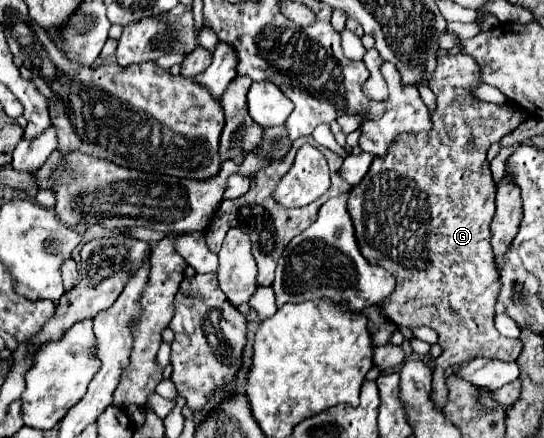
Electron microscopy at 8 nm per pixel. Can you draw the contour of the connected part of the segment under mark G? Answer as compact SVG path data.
M455 54L455 56L441 56L439 64L437 64L437 72L433 74L433 80L429 82L429 88L435 92L437 96L437 108L431 116L433 120L433 132L423 132L417 136L401 136L401 140L397 140L397 144L393 144L393 148L389 148L389 152L385 154L385 158L375 158L371 168L369 168L369 176L365 176L365 180L361 180L361 184L357 184L355 188L351 188L351 196L349 196L349 214L353 216L353 224L355 224L355 232L357 232L357 240L361 246L361 254L371 262L377 264L385 270L389 270L395 278L397 278L397 288L393 292L393 296L389 296L389 300L385 300L385 304L381 304L385 316L389 316L389 320L393 320L397 326L429 326L437 332L439 336L439 346L443 348L441 354L435 361L435 369L433 372L433 390L431 390L431 400L435 402L435 406L439 410L443 410L443 406L447 404L447 384L445 384L445 369L455 364L465 364L473 358L497 358L497 360L517 360L517 356L521 354L521 340L509 340L497 334L497 330L493 328L493 316L495 316L495 302L497 302L497 292L499 292L499 272L497 268L493 268L493 250L489 248L489 222L493 218L495 212L495 186L493 186L493 178L491 178L491 170L489 170L489 162L485 160L487 150L493 142L499 142L505 134L509 134L511 130L515 130L525 116L519 114L517 110L509 108L509 106L495 106L489 102L481 102L473 96L473 88L475 84L479 86L481 80L481 68L477 66L477 62L473 60L473 56L467 54Z

